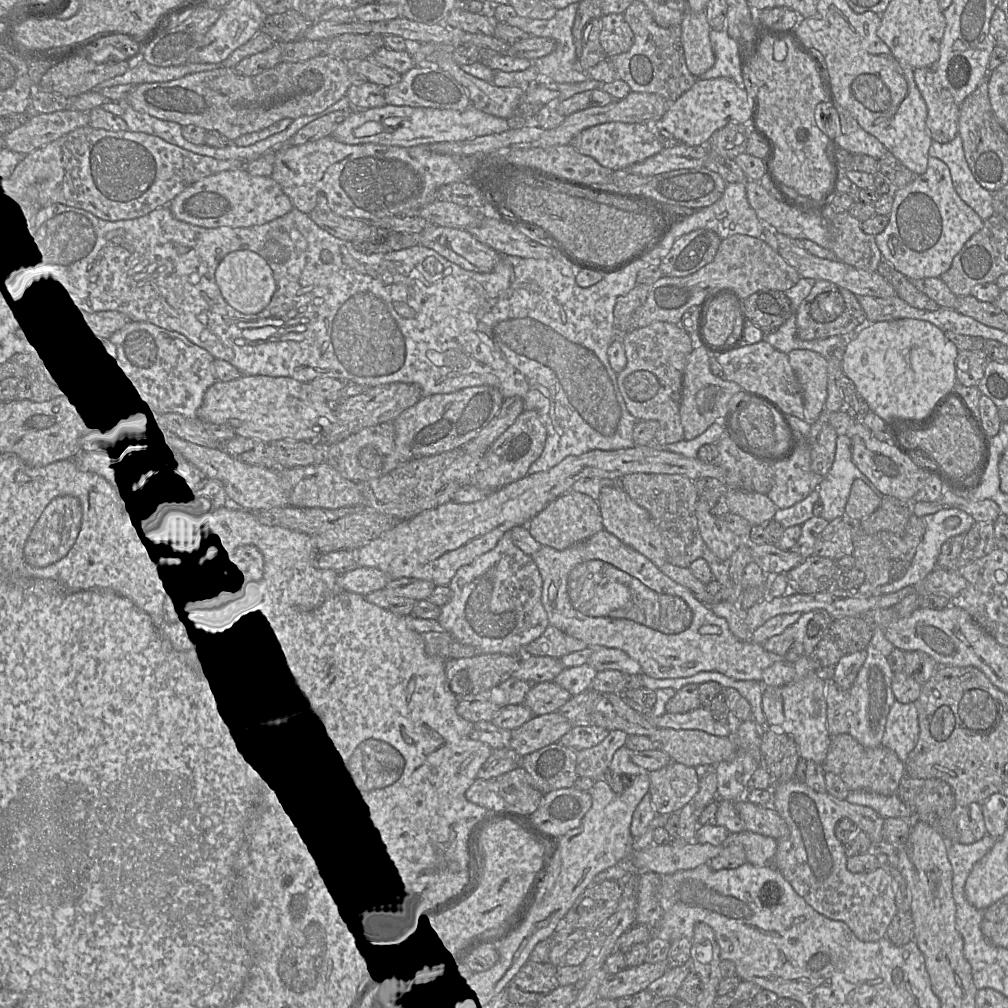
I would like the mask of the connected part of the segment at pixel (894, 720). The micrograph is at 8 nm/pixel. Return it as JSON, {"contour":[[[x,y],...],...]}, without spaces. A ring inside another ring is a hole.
{"contour":[[[895,701],[891,706],[882,737],[882,746],[894,751],[905,763],[919,737],[917,705]]]}

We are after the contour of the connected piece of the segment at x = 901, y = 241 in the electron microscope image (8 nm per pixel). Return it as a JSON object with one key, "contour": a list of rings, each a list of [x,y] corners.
{"contour":[[[929,156],[927,170],[908,185],[894,188],[894,200],[886,228],[875,236],[884,259],[909,279],[937,278],[948,271],[954,257],[964,244],[984,225],[984,220],[956,193],[948,166],[938,158]]]}

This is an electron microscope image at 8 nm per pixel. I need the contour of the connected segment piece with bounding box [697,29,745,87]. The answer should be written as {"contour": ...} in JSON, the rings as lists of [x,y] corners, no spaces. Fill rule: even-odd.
{"contour":[[[726,30],[710,31],[710,41],[715,54],[714,65],[703,73],[697,79],[712,79],[718,77],[725,77],[733,80],[737,85],[744,87],[744,57],[745,54],[739,49],[741,46],[736,40],[731,38]]]}

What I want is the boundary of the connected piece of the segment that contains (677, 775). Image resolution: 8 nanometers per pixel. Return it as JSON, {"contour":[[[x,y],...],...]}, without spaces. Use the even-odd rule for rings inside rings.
{"contour":[[[676,762],[649,772],[648,776],[648,794],[657,815],[678,813],[699,789],[699,769]]]}

